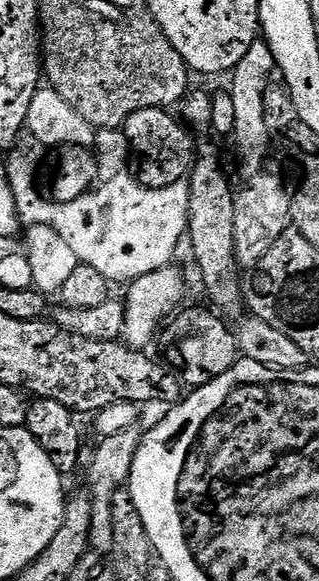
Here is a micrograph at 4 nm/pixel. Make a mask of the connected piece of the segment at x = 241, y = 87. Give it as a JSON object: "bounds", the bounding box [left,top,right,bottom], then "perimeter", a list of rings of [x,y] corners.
{"bounds":[229,39,276,183],"perimeter":[[[258,39],[252,43],[251,49],[247,51],[246,56],[239,61],[239,65],[231,73],[233,87],[230,86],[229,92],[235,110],[235,125],[233,126],[231,141],[235,147],[237,169],[242,178],[241,181],[245,183],[261,175],[264,171],[269,145],[272,146],[273,143],[267,126],[265,126],[263,95],[271,81],[269,75],[274,74],[275,70],[276,63],[270,47],[263,39]]]}

